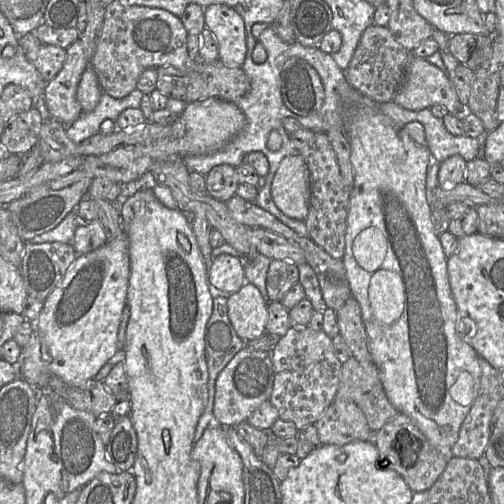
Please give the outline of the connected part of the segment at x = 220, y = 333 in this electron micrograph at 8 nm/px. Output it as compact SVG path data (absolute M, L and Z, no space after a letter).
M212 288L213 310L206 324L204 342L208 366L208 401L196 426L193 442L196 444L205 429L214 423L213 406L216 379L230 360L245 346L228 316L228 294Z

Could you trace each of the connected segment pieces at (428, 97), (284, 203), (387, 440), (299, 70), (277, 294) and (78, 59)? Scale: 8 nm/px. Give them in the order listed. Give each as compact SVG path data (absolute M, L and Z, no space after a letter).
M413 57L407 67L402 85L393 98L393 102L402 108L412 111L420 111L438 104L444 106L449 114L461 119L466 113L471 113L468 111L467 106L460 103L456 92L448 79L448 74L428 63L423 58Z
M299 153L280 162L272 181L271 195L286 216L305 221L309 210L309 176L307 164Z
M397 414L374 434L380 468L398 472L413 492L429 490L446 468L446 457L429 443L414 421L405 414Z
M297 57L286 59L279 79L282 100L290 111L300 116L320 112L324 88L318 73L307 62Z
M271 260L266 277L268 301L281 302L284 295L297 282L299 282L297 265L288 260Z
M80 38L66 49L66 59L56 76L46 83L44 100L51 117L61 121L65 126L74 123L82 113L82 107L77 100L77 87L81 76L88 66L87 52Z

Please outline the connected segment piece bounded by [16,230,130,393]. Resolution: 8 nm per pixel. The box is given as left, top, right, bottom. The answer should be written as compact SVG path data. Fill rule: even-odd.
M123 234L108 240L96 250L77 255L60 284L47 296L38 318L33 321L33 331L28 344L22 348L21 359L16 365L18 376L38 392L46 392L44 384L52 375L60 377L73 387L85 387L99 370L118 352L118 330L121 323L130 275L128 237Z

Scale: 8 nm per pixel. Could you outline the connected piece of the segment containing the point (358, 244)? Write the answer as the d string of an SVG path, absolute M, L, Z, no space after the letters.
M368 227L355 237L352 251L360 267L375 272L385 259L387 240L378 228Z

